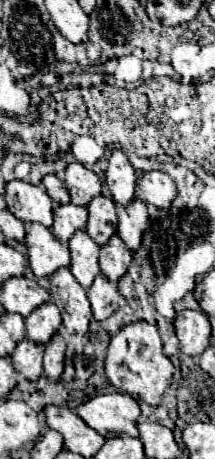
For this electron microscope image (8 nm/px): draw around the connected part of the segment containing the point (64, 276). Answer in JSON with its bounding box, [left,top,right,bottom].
[51,268,93,334]

